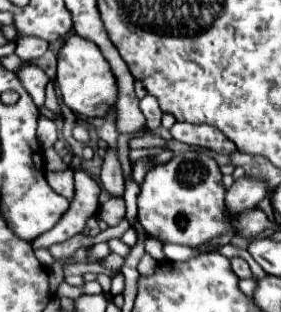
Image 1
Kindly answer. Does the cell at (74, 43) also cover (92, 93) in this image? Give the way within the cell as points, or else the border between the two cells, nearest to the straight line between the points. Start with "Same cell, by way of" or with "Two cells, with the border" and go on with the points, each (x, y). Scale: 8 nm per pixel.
Same cell, by way of (82, 69), (90, 83)

